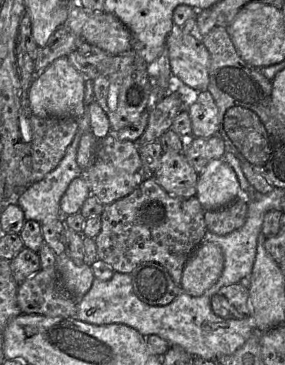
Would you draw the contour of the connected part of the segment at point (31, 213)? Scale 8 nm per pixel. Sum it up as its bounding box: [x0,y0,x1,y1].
[16,78,95,222]

